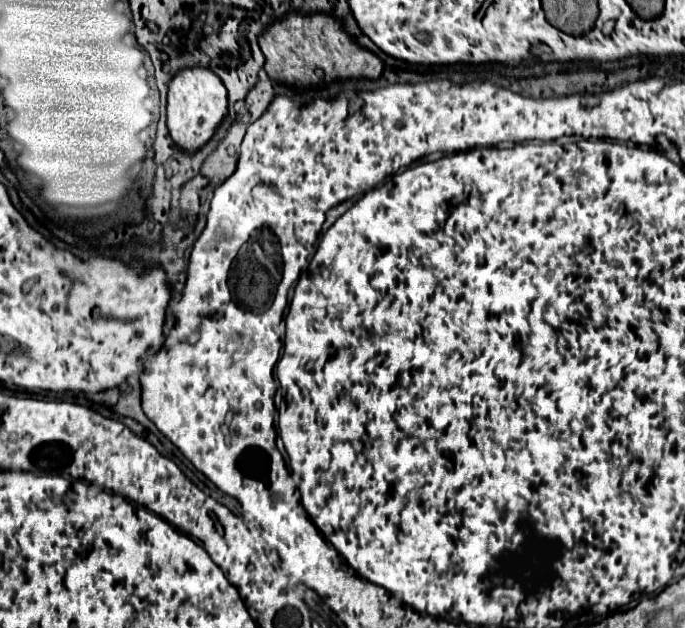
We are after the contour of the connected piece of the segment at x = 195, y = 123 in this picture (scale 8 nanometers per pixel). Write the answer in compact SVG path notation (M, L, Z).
M193 67L183 69L169 83L169 99L167 99L167 129L171 139L185 153L197 153L211 137L217 133L221 121L227 117L227 89L221 79L205 69Z

